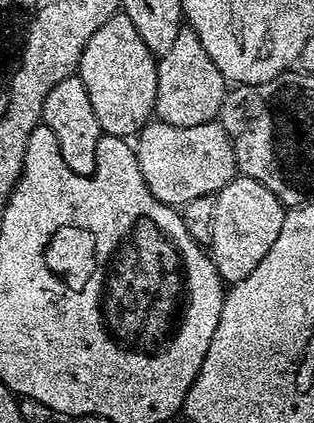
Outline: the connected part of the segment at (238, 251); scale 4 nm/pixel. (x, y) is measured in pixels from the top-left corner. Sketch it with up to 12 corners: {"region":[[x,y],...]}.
{"region":[[252,178],[215,195],[209,253],[245,280],[281,233],[285,207]]}

